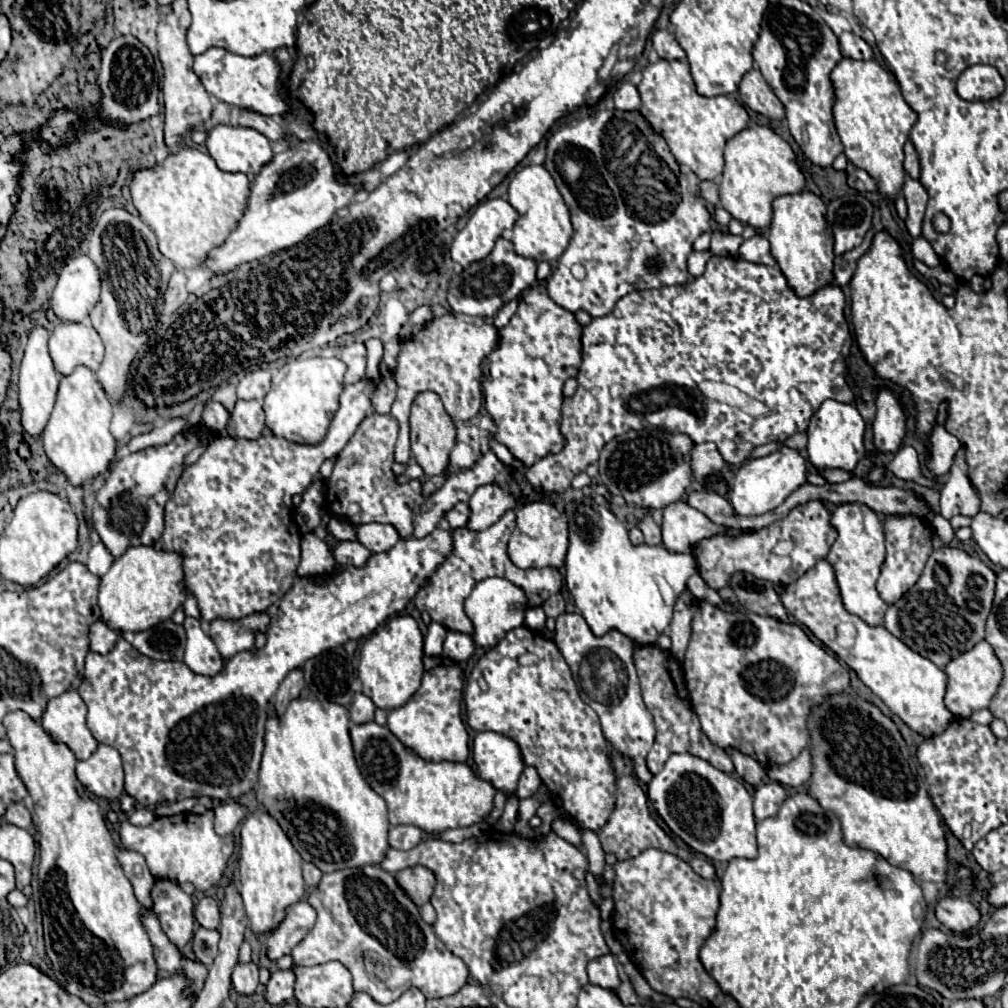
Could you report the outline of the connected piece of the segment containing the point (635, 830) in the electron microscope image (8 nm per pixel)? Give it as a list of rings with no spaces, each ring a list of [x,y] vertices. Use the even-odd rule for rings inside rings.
[[[611,757],[611,763],[613,763],[613,769],[615,769],[615,775],[617,775],[617,807],[609,819],[609,823],[605,825],[605,829],[601,829],[597,835],[601,839],[601,845],[605,849],[605,853],[615,853],[617,859],[631,859],[631,857],[637,857],[639,853],[643,853],[645,849],[659,849],[659,851],[667,851],[667,853],[673,853],[677,855],[679,859],[687,861],[701,877],[705,879],[713,879],[715,877],[715,869],[713,865],[695,855],[693,851],[689,849],[679,849],[673,839],[651,819],[649,815],[649,809],[647,809],[647,797],[643,793],[643,789],[637,783],[635,783],[635,777],[633,777],[633,771],[631,771],[631,765],[625,765],[623,757]]]

